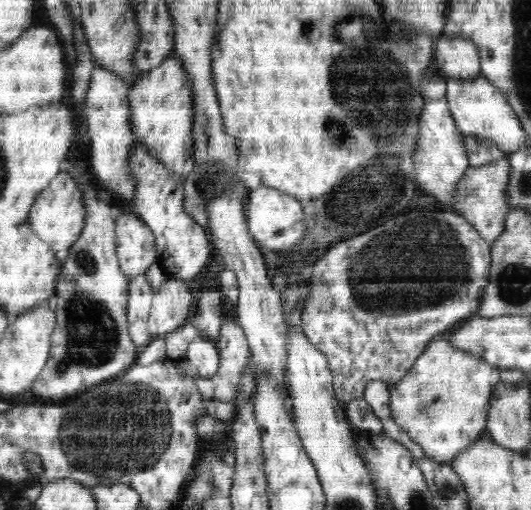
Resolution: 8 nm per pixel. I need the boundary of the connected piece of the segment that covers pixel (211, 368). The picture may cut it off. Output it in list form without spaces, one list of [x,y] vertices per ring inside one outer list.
[[[197,337],[188,344],[186,359],[197,368],[201,378],[213,378],[217,374],[219,360],[217,342]]]

